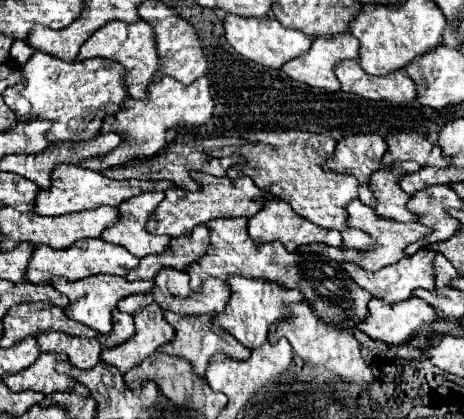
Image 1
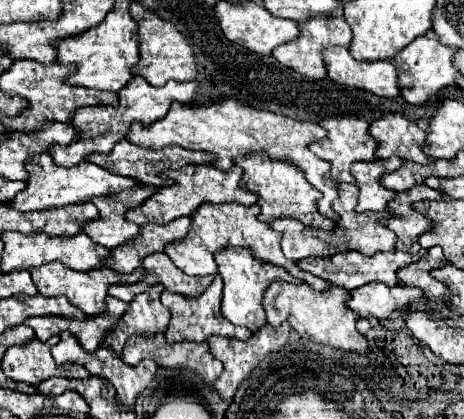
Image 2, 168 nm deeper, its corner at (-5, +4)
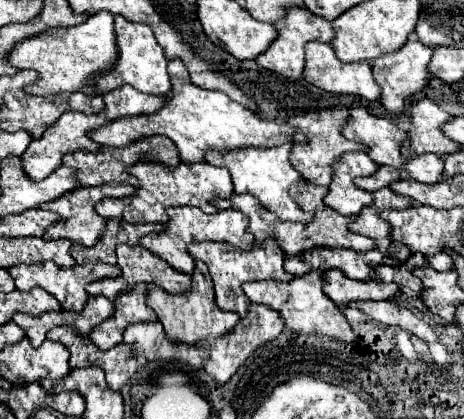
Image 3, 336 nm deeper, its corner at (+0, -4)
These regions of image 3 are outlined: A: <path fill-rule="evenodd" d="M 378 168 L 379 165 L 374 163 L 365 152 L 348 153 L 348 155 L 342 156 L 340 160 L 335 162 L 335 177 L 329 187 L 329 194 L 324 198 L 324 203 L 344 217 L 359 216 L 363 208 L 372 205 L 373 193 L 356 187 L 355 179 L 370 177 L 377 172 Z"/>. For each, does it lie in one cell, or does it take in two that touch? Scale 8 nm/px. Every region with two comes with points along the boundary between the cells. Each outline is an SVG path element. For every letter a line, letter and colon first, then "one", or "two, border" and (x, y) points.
A: one

